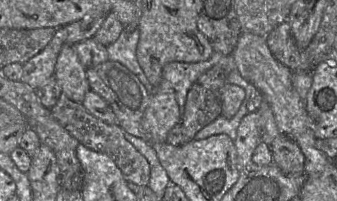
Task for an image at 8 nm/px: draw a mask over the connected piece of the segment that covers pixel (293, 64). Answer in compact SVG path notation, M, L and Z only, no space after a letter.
M289 21L277 25L266 36L273 56L292 71L311 71L315 66L309 63L305 50L297 48Z

